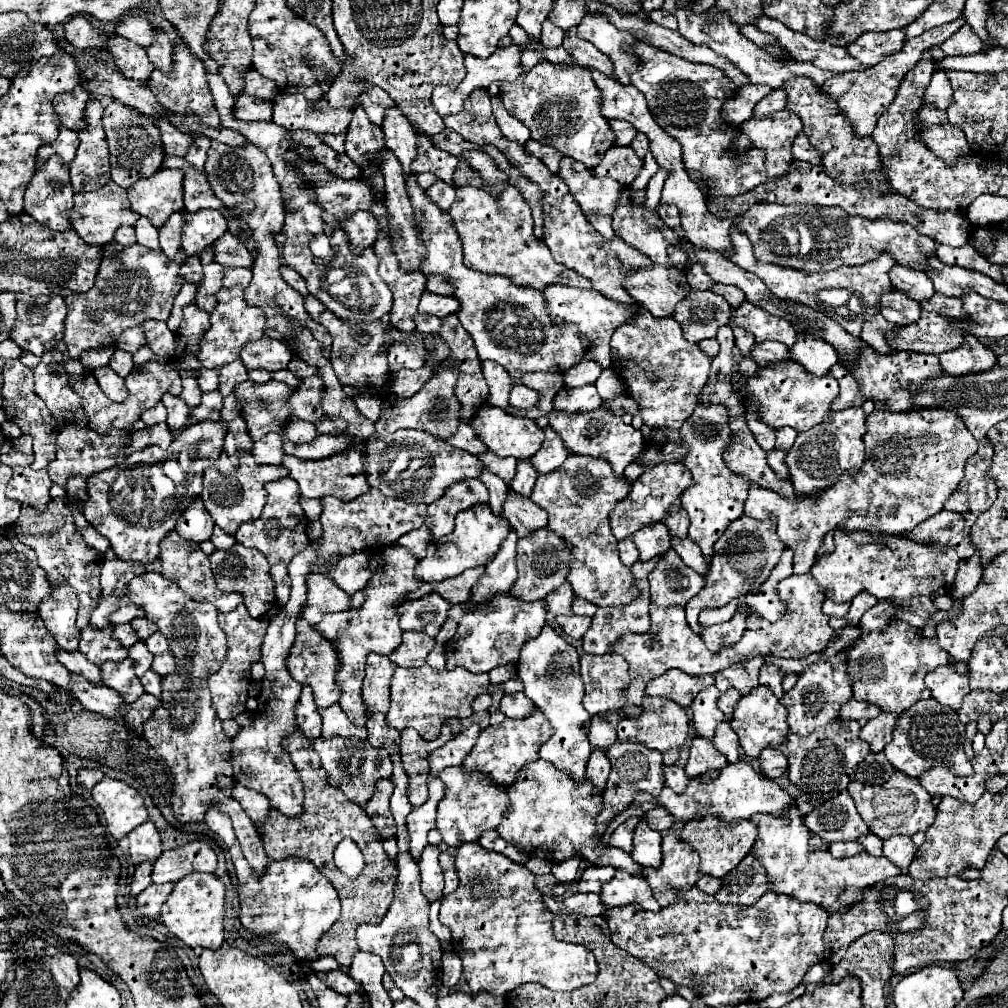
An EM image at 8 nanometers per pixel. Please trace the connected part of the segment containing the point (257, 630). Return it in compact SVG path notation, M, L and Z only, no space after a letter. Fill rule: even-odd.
M244 604L236 606L228 614L220 614L218 620L226 634L227 655L226 660L222 662L222 668L208 678L208 688L212 694L212 706L218 714L218 718L228 720L228 718L236 718L240 712L246 710L248 686L250 686L250 666L260 660L260 646L262 646L262 638L266 634L268 622L252 618Z

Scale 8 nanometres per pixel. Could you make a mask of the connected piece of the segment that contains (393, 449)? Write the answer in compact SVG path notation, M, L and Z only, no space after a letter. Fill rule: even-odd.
M398 430L394 434L386 434L382 438L370 438L368 442L368 484L378 488L382 494L418 504L432 504L446 492L448 486L460 480L478 478L486 468L480 458L466 454L466 450L458 450L432 434L418 430Z

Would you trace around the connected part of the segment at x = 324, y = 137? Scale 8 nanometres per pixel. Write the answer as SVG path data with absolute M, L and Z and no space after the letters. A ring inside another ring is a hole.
M348 128L342 134L320 134L320 140L328 142L328 146L332 146L332 148L344 148L346 134L348 134Z

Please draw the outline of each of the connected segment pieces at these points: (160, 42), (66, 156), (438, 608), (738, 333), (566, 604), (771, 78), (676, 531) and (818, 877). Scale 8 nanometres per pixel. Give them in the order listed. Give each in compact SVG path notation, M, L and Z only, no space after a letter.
M154 28L156 36L150 48L146 48L150 62L162 70L162 72L170 72L172 70L172 42L168 38L166 32L162 32L160 28Z
M60 126L58 138L52 144L46 144L38 150L38 160L36 166L42 166L50 156L60 156L64 160L64 164L70 164L74 160L74 154L78 150L78 134L74 130L68 130L64 126Z
M426 594L420 600L404 602L398 608L400 628L426 632L430 638L436 638L442 624L448 620L448 610L450 610L450 602L446 602L438 594Z
M730 322L732 330L734 330L734 336L736 336L736 348L742 352L742 356L748 356L752 346L754 346L754 336L742 328L738 328L734 322Z
M564 580L558 590L552 590L546 598L544 598L544 606L550 614L558 616L558 614L572 614L572 608L570 608L570 602L574 598L574 592L570 590L570 582Z
M692 4L686 8L686 10L678 10L676 16L678 16L678 32L688 38L690 42L696 42L696 44L706 44L710 46L716 54L720 56L726 56L732 64L736 64L748 78L752 84L768 84L772 88L782 88L784 82L788 82L790 78L798 78L798 76L804 76L804 78L810 78L814 82L814 86L822 86L828 78L836 76L838 72L830 72L830 70L822 70L822 68L816 68L812 62L796 62L796 60L788 60L788 62L782 62L782 60L776 60L774 56L766 54L766 50L754 46L748 38L744 38L738 30L736 24L730 22L730 18L726 14L718 14L718 22L704 22L706 16L712 16L716 10L708 10L708 12L702 12L702 14L696 14L692 10Z
M678 500L678 506L674 506L674 510L670 510L670 514L666 514L666 526L670 528L670 536L686 538L688 518L686 518L686 510L682 510L682 506L680 506L680 500Z
M794 802L778 816L754 814L750 822L758 826L758 840L754 844L754 852L768 874L768 890L774 894L794 896L802 902L816 902L818 906L828 910L828 914L848 910L850 906L862 902L864 888L872 888L876 882L902 874L898 866L894 866L884 856L874 858L862 852L852 858L834 858L828 848L810 846L810 832L802 824L802 814Z

